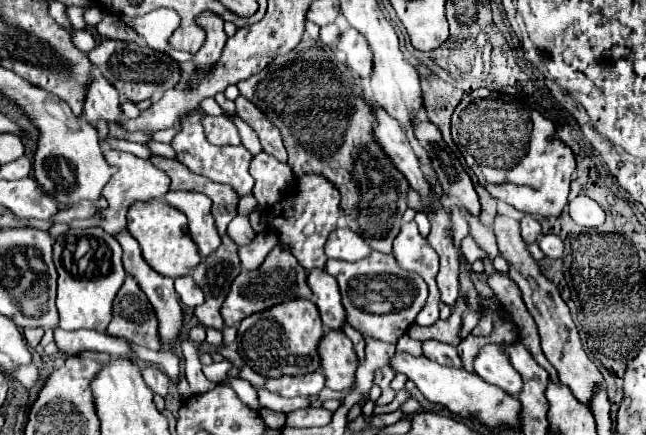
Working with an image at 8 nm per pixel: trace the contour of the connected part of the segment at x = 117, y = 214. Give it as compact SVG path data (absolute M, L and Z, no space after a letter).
M107 150L105 152L105 160L107 160L107 164L109 166L113 166L115 168L115 174L111 176L111 180L105 184L105 188L103 188L103 196L105 196L105 200L109 202L109 206L101 212L101 216L103 218L99 218L99 220L93 220L93 218L89 218L89 220L79 220L79 222L73 222L70 224L72 228L103 228L105 232L109 232L109 234L117 234L117 232L121 232L123 228L125 228L125 216L127 216L127 210L129 210L129 206L133 204L133 202L149 202L149 200L157 200L157 198L161 198L161 196L165 196L167 192L169 192L169 184L171 184L171 180L169 180L169 176L165 174L165 172L161 172L161 170L157 170L149 160L143 160L143 158L137 158L137 156L133 156L133 154L129 154L129 152L119 152L119 150Z

